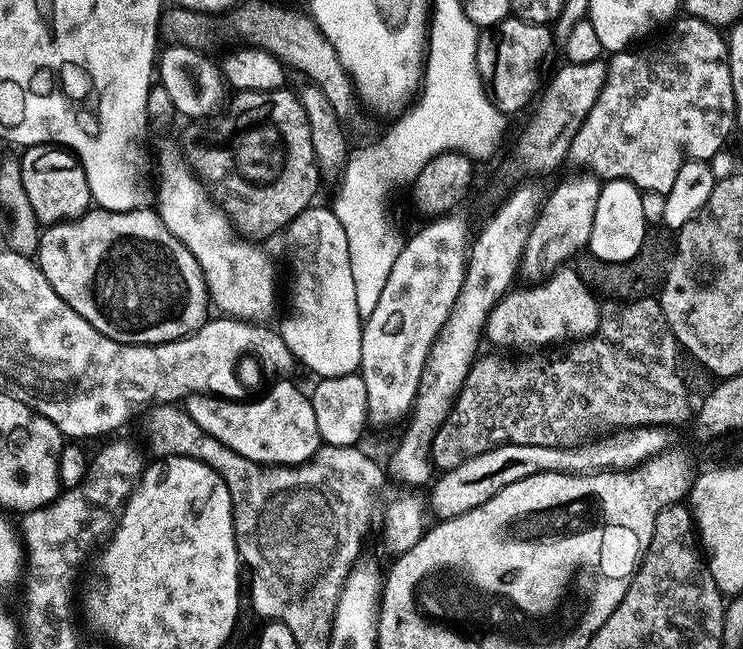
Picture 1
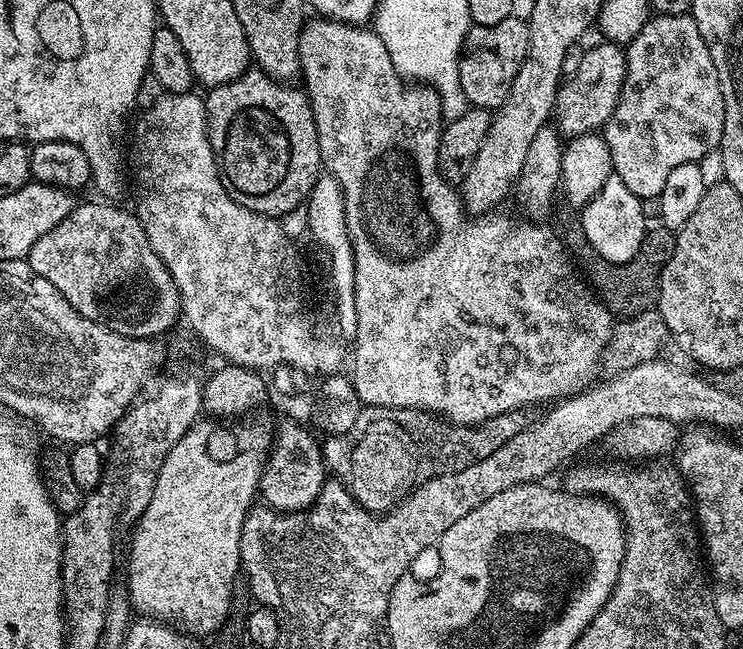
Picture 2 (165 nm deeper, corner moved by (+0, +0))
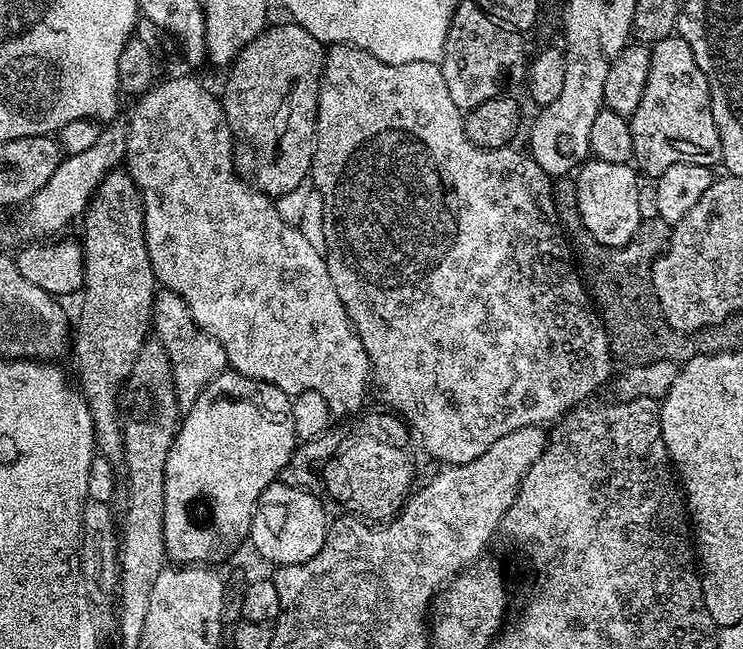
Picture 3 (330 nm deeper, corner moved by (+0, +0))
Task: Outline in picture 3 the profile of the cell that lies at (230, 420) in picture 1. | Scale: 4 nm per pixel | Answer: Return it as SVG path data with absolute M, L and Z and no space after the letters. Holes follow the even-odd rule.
M283 482L266 486L256 503L256 513L252 516L252 525L248 531L250 544L272 566L301 564L314 558L318 550L322 550L330 523L330 516L324 513L323 503L325 501L311 490L295 488Z

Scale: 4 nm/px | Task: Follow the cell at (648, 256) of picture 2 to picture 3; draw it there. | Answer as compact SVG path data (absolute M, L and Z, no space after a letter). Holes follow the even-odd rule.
M571 175L555 177L552 198L560 227L564 229L565 237L570 241L578 257L578 271L584 286L588 289L596 311L608 320L612 344L615 344L617 352L644 354L644 350L648 350L648 330L664 330L660 328L660 320L656 320L656 304L652 304L652 284L648 284L648 264L652 264L652 256L667 252L673 225L665 222L660 216L641 220L634 238L630 238L626 246L621 248L606 246L599 244L582 222L578 210L576 182Z

